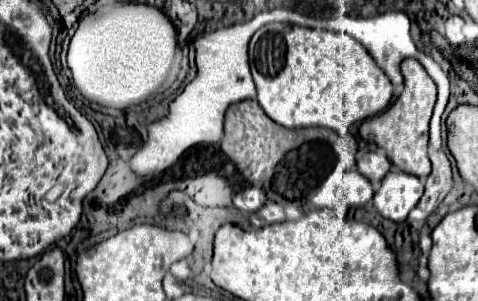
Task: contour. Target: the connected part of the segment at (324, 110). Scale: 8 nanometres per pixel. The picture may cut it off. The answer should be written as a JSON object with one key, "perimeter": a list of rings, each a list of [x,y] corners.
{"perimeter":[[[266,24],[250,40],[250,70],[258,88],[260,106],[274,122],[286,128],[324,126],[336,132],[348,130],[354,122],[382,112],[392,98],[392,84],[368,50],[354,38],[332,30],[312,30],[294,24]]]}

